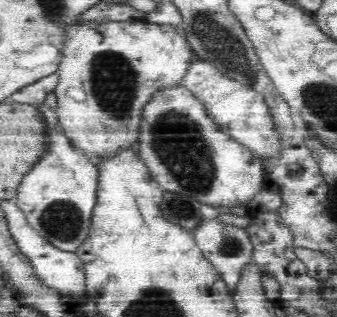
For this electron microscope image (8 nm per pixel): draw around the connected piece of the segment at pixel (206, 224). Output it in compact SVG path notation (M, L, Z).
M204 219L193 233L205 260L234 296L243 264L253 260L252 243L246 231L216 219Z

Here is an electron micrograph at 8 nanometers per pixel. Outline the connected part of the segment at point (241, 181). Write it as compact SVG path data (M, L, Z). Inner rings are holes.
M171 83L143 103L138 128L139 154L166 190L212 206L247 204L264 190L262 160L216 124L206 105L183 83Z

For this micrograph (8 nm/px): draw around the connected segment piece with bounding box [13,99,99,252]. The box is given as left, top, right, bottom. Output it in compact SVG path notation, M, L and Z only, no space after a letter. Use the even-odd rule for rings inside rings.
M36 99L32 106L38 111L44 128L43 152L22 176L13 199L25 214L28 224L50 244L75 252L89 232L90 214L96 202L98 169L95 159L80 150L61 126L57 110Z

